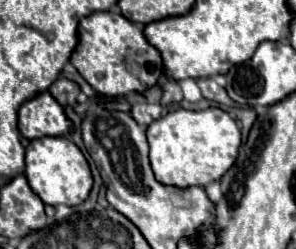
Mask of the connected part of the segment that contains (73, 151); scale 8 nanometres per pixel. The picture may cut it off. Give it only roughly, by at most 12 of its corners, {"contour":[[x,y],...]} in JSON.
{"contour":[[66,137],[32,139],[24,175],[46,205],[80,205],[92,189]]}

